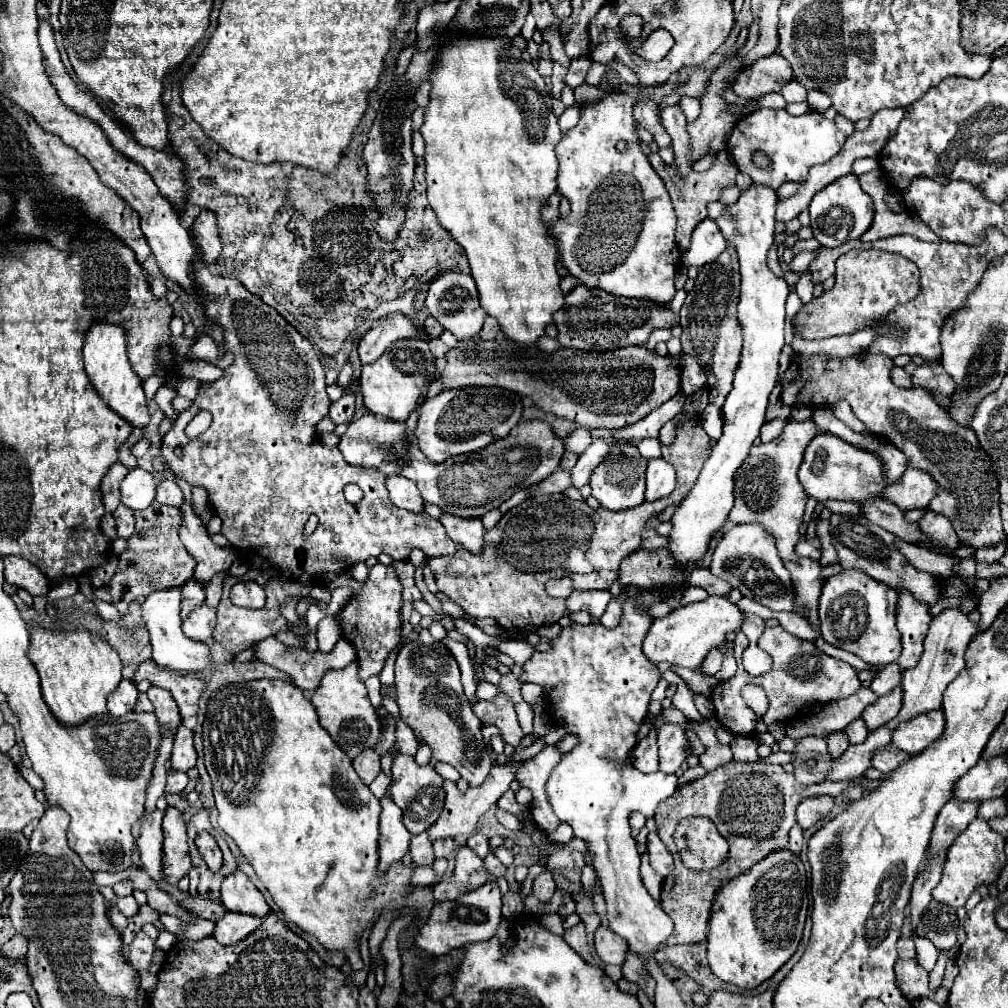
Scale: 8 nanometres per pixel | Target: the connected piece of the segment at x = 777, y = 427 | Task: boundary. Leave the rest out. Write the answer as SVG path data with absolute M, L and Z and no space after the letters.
M771 419L763 425L761 429L761 441L771 441L775 437L779 437L779 433L783 431L783 425L787 425L785 419Z

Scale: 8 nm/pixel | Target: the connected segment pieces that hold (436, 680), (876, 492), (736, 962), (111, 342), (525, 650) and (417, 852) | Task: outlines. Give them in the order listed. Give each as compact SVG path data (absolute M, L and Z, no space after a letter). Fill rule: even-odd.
M407 643L395 661L395 687L397 701L403 721L415 731L421 733L423 741L431 745L435 761L453 765L469 787L483 785L487 779L493 761L485 749L481 735L481 721L469 707L467 697L463 695L461 675L453 655L439 643L433 643L433 657L423 653L423 647Z
M819 433L805 449L803 463L799 467L799 481L805 493L817 501L837 499L863 503L871 497L883 497L883 489L889 485L879 455L849 445L841 437L831 433Z
M789 849L769 853L751 871L733 877L715 891L709 913L707 961L721 981L753 989L795 953L807 917L807 899L803 897L797 863L801 863L799 857Z
M93 323L91 329L85 335L83 345L83 359L85 359L85 371L95 387L95 391L103 397L103 401L119 413L123 419L127 419L133 427L145 427L151 421L151 413L147 407L147 397L143 391L143 379L133 371L129 357L127 357L127 341L125 341L125 329L121 325L113 323Z
M513 639L501 643L497 649L501 653L507 653L515 663L521 663L521 665L535 653L535 647L531 643L527 643L527 641L513 641Z
M427 833L413 835L413 837L411 837L411 847L409 847L409 851L411 851L413 861L415 861L417 865L431 865L431 863L421 863L421 857L423 857L423 859L431 857L431 839L429 839ZM425 851L429 851L429 853L425 853Z

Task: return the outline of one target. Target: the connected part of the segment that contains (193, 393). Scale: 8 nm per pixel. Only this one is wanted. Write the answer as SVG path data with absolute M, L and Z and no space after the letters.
M182 379L176 386L177 394L192 401L198 394L200 382L196 379Z

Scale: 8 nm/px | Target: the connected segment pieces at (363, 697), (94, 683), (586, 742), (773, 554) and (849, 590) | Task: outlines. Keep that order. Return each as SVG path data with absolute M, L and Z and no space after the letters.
M357 659L343 669L329 669L321 679L319 689L313 693L311 703L317 709L321 725L327 729L331 739L349 755L357 757L367 747L375 747L381 735L381 725L375 709L371 707L367 687L359 677L359 663Z
M35 627L27 655L41 677L43 699L63 727L77 727L95 715L107 715L107 697L121 681L121 661L101 637L83 629L55 633Z
M639 589L637 597L627 599L623 619L615 629L605 629L601 623L571 623L569 627L563 627L561 635L551 643L551 651L535 653L525 663L525 675L519 677L519 681L523 683L531 681L543 685L551 715L563 727L567 727L569 733L577 733L581 739L581 743L573 751L565 753L559 765L553 769L547 783L547 795L555 815L573 827L575 837L587 841L587 851L593 855L593 867L597 869L603 887L603 897L607 901L607 925L611 927L611 931L621 935L627 941L629 949L633 949L645 961L657 961L655 953L673 933L671 917L663 911L661 903L647 893L641 881L639 853L635 839L631 837L631 827L627 823L631 811L641 811L645 817L653 817L657 805L663 799L667 799L677 787L677 777L674 774L665 774L658 770L647 775L633 769L629 759L633 747L637 745L637 729L643 717L647 715L651 691L657 687L661 679L661 673L655 669L651 661L647 661L647 657L641 651L641 641L653 619L647 613L641 613L637 605L651 605L657 601L661 601L661 597Z
M741 523L725 531L713 551L709 571L715 577L731 583L731 587L739 589L743 597L749 597L761 603L763 607L769 607L773 611L793 611L795 609L791 577L775 549L775 537L771 537L771 533L763 529L763 525Z
M843 569L823 583L819 597L821 637L839 649L855 653L869 665L883 667L897 661L901 653L899 631L895 627L897 591L857 569Z

